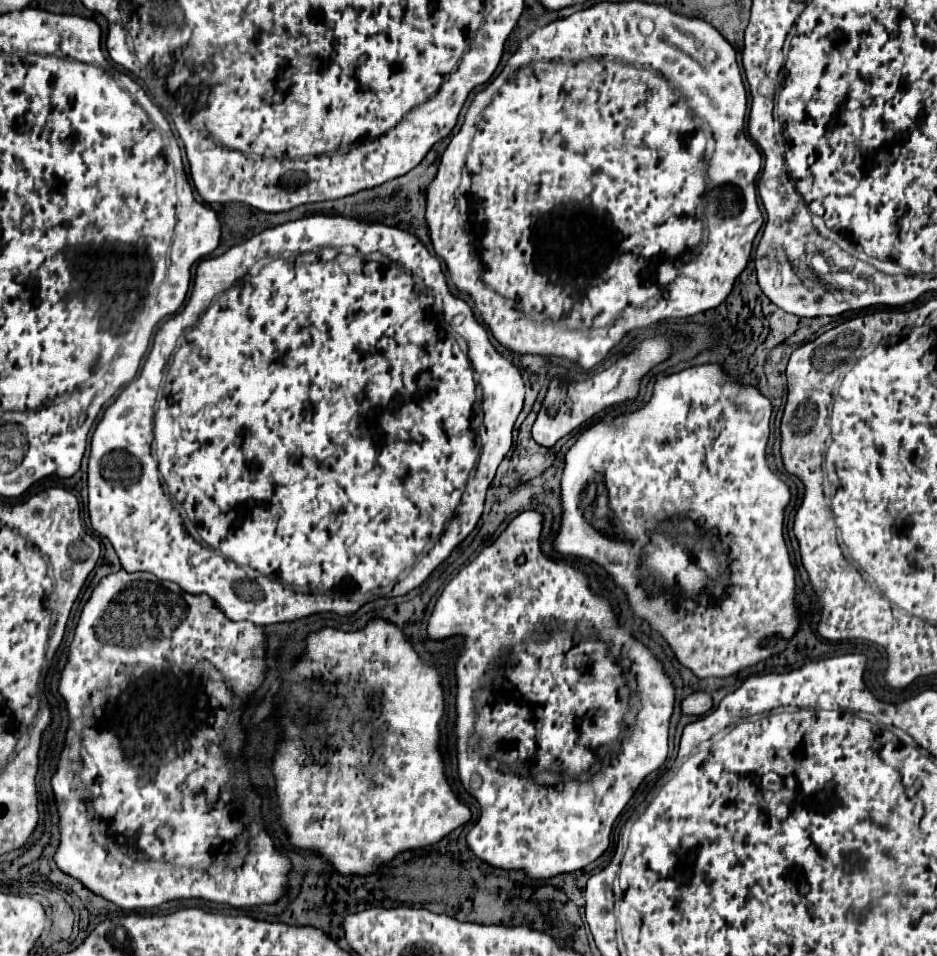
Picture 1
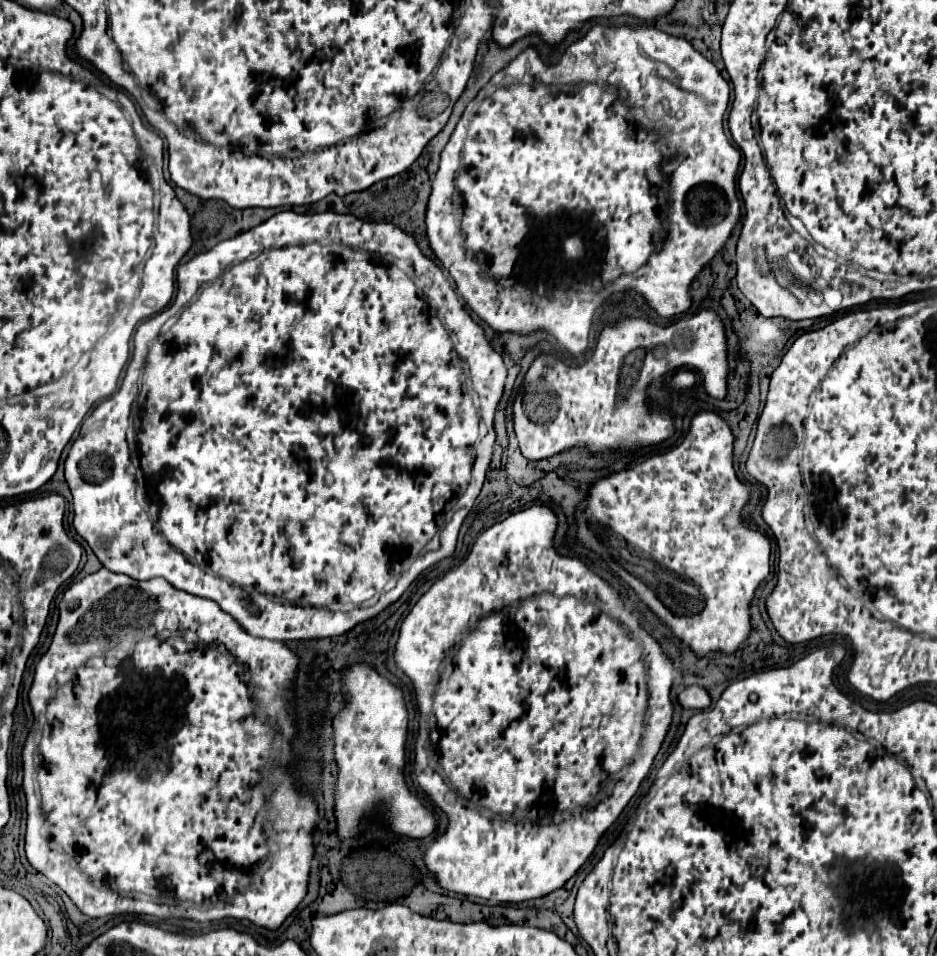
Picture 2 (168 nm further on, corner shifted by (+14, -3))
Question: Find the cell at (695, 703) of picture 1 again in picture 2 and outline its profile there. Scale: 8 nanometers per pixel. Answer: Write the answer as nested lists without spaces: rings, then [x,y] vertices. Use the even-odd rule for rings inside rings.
[[[690,685],[686,687],[680,695],[678,695],[678,701],[682,707],[686,709],[706,709],[710,707],[710,695],[704,687],[700,685]]]

